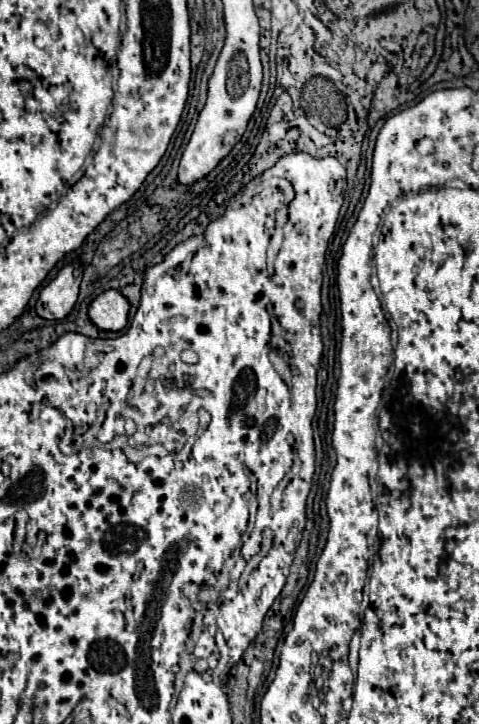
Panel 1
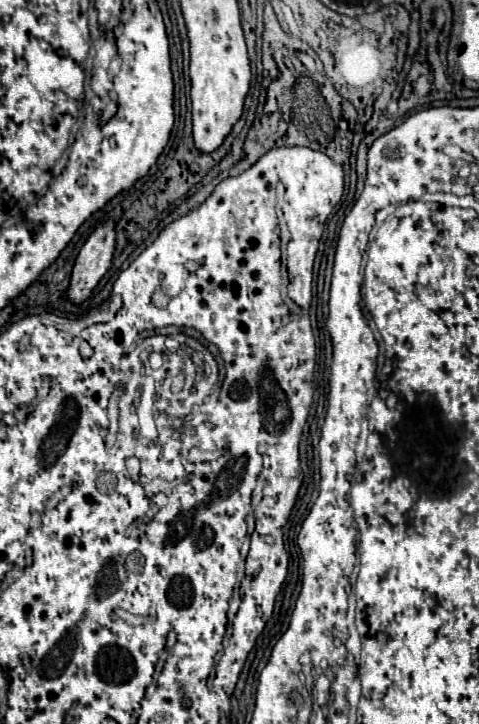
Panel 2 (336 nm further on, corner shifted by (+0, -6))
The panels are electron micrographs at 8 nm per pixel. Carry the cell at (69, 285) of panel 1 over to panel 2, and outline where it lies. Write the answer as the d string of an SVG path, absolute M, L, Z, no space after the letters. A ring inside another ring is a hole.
M105 222L103 226L95 228L95 232L87 238L75 260L69 288L63 294L69 302L81 304L85 298L89 298L93 288L109 270L113 250L115 250L115 228L113 222Z

